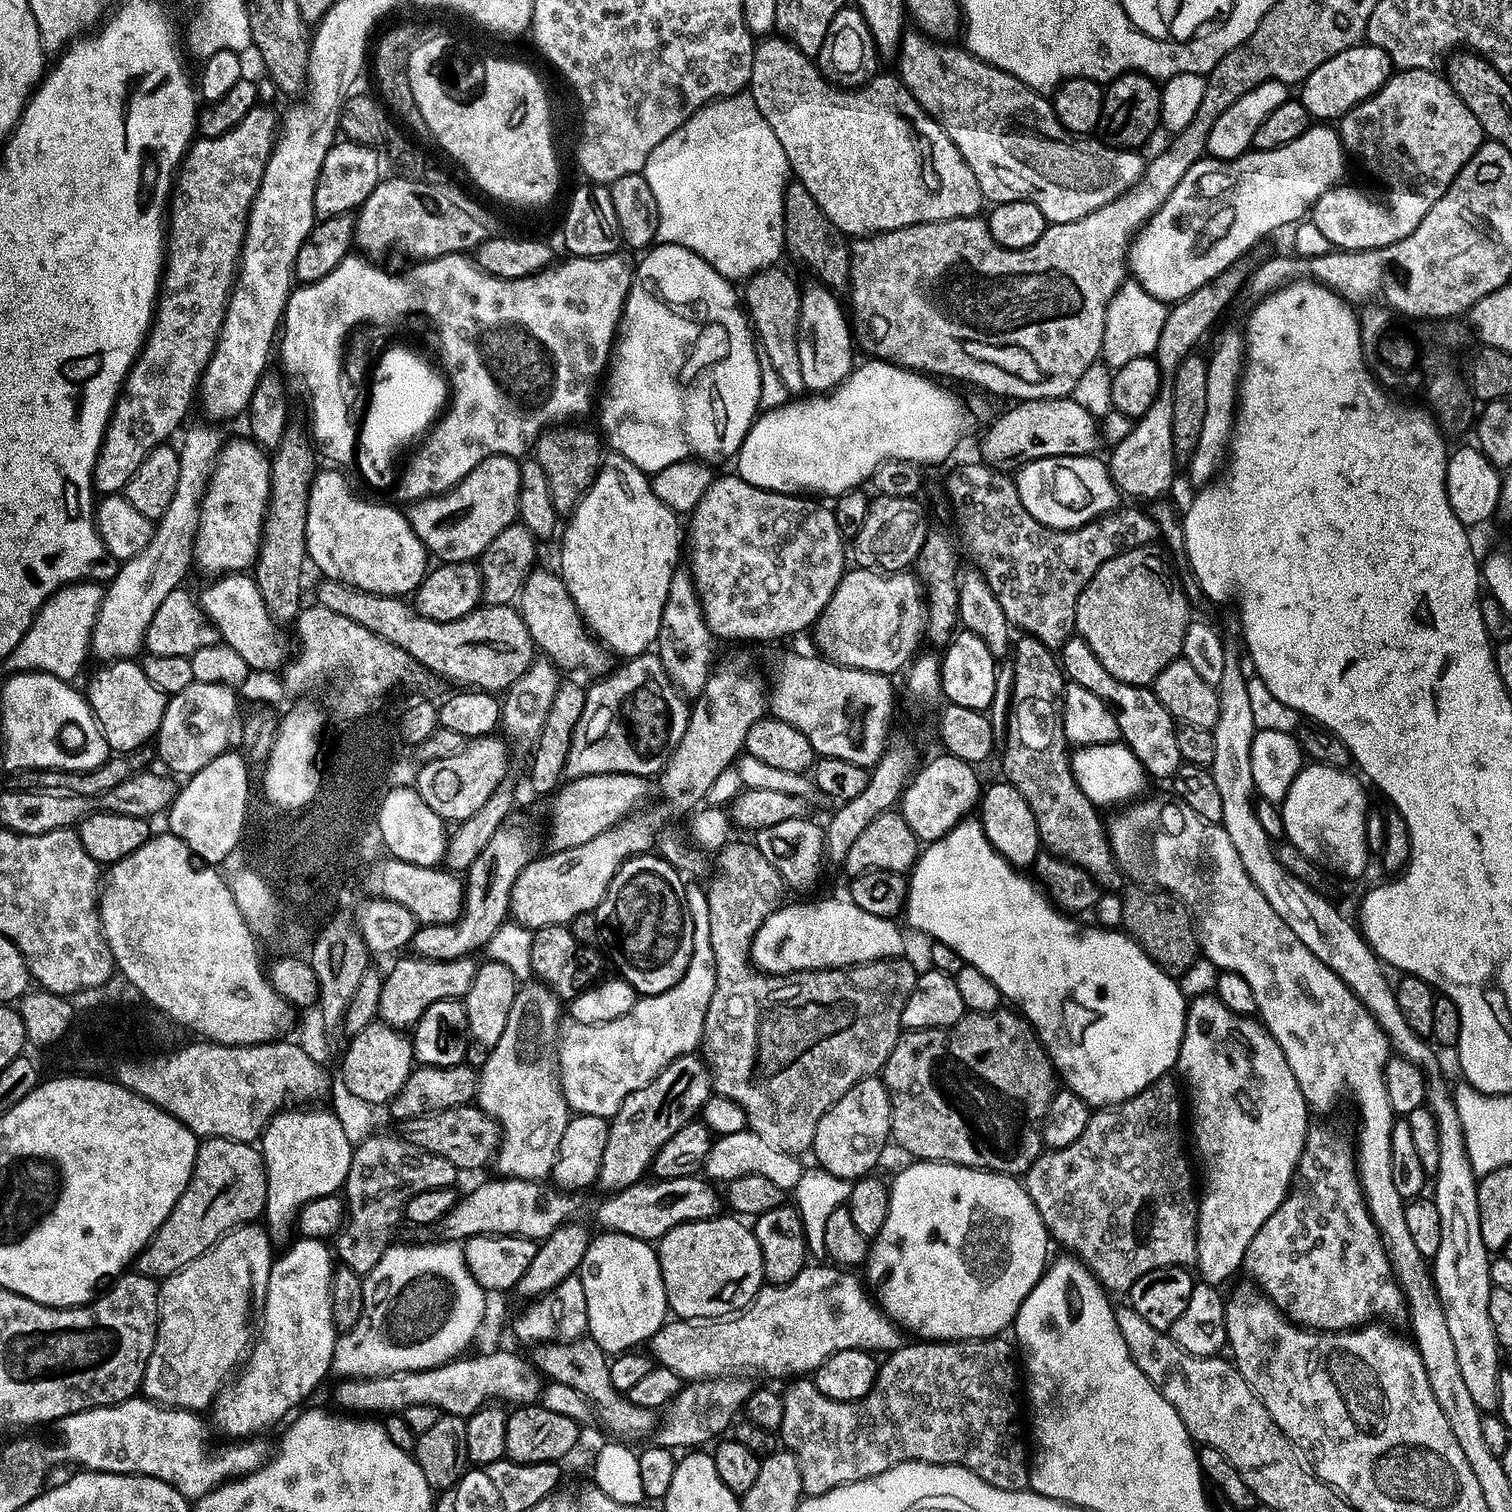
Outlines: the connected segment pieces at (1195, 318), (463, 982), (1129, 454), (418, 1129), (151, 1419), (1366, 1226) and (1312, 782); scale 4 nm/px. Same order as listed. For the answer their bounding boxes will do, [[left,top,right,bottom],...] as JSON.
[[1154,266,1249,382],[379,958,476,1030],[1111,386,1178,502],[403,1106,502,1173],[57,1397,272,1502],[1243,1127,1405,1332],[1281,765,1372,880]]

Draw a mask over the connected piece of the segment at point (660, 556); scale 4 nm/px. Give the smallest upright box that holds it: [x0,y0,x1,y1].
[558,454,682,658]

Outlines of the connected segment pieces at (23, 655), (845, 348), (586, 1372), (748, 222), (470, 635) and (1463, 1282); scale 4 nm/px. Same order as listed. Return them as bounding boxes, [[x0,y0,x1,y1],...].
[[6,582,105,682],[797,282,858,394],[534,1338,657,1444],[642,95,792,282],[319,582,538,660],[1426,1078,1502,1414]]

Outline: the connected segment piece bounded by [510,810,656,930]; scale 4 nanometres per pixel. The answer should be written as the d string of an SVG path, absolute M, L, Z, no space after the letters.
M645 810L623 820L606 834L586 842L586 846L574 846L565 852L553 851L545 860L533 859L522 870L512 891L510 916L515 923L531 930L556 925L571 925L579 916L595 913L602 906L618 870L627 860L653 851L656 844L656 820Z

